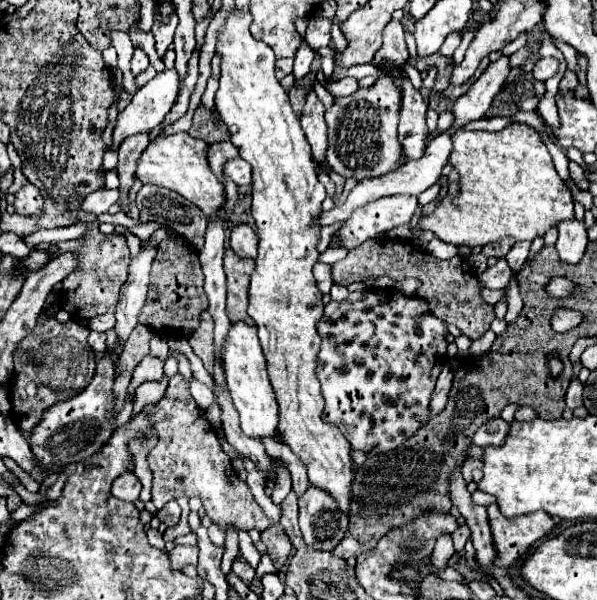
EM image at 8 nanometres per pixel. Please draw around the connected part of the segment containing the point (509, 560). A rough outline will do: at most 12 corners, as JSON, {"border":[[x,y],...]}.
{"border":[[487,506],[495,566],[515,564],[555,522],[535,512],[503,518]]}

